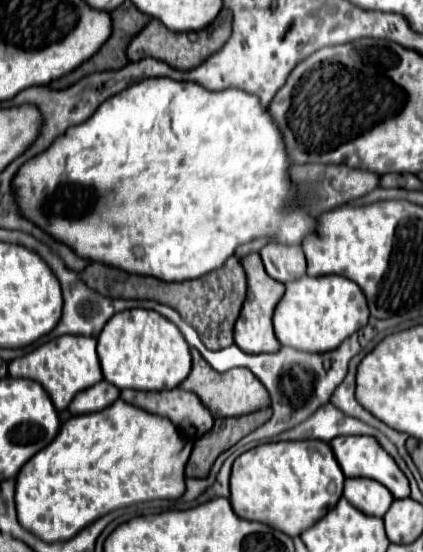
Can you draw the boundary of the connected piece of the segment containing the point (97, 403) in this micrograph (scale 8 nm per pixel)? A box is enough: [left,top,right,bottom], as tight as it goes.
[68,381,120,415]

